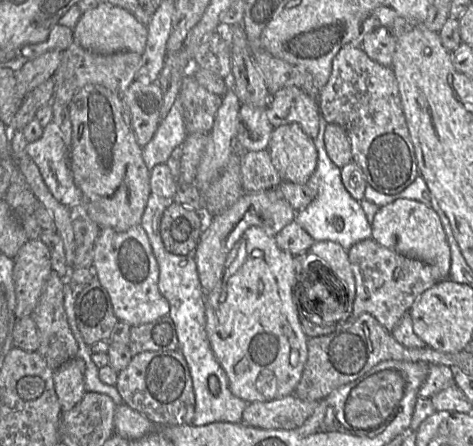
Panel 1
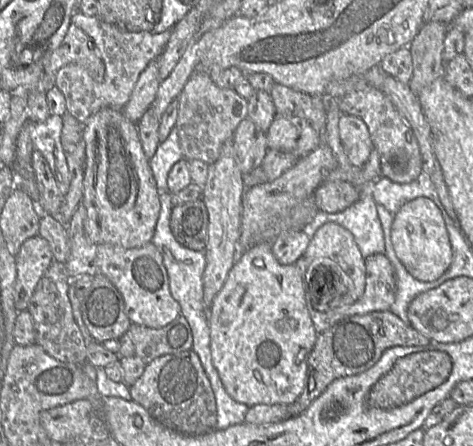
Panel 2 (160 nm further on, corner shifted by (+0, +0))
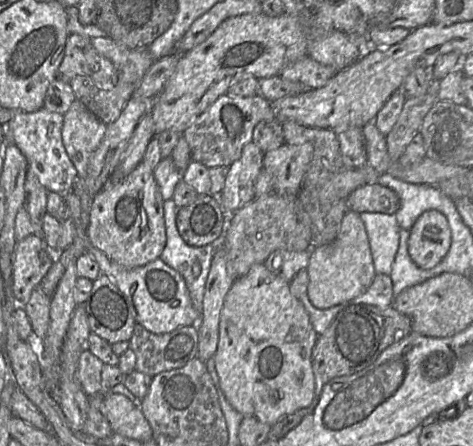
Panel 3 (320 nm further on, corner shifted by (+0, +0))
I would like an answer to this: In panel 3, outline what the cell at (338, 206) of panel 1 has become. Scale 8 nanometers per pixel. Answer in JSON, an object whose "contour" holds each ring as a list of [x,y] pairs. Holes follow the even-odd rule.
{"contour":[[[359,213],[364,223],[376,274],[389,275],[399,246],[400,226],[394,214]]]}

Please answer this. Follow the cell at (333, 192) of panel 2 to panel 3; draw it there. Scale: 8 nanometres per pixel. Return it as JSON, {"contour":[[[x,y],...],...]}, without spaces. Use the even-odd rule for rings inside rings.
{"contour":[[[377,182],[368,183],[358,187],[346,198],[348,211],[377,212],[392,215],[399,210],[398,195]]]}

